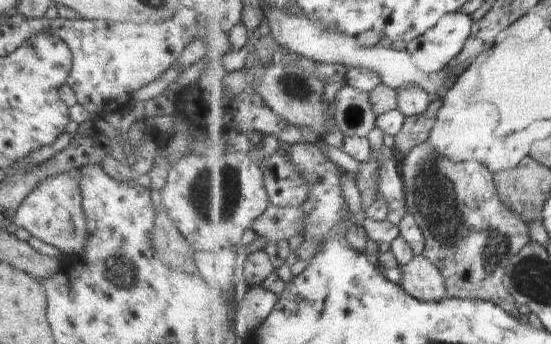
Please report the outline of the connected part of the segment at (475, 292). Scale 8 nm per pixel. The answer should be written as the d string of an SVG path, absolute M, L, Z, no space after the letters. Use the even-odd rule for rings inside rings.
M429 141L412 148L410 154L400 163L406 186L408 210L415 215L426 236L423 255L443 273L450 296L494 302L508 313L517 310L519 304L512 292L509 292L505 278L509 258L532 241L529 235L531 230L529 223L501 200L496 175L492 169L481 162L457 162L440 153L437 154L437 150L429 146Z

